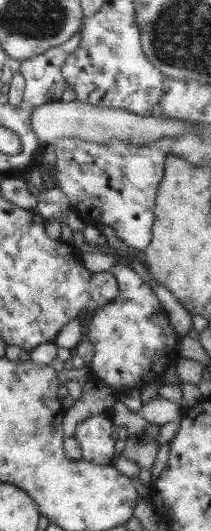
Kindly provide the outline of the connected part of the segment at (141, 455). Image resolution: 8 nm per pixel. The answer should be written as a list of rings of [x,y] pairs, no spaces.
[[[120,400],[115,405],[115,423],[127,425],[127,438],[119,448],[122,455],[137,463],[140,469],[147,468],[150,471],[162,444],[158,441],[162,425],[147,421],[141,411],[131,411]]]

